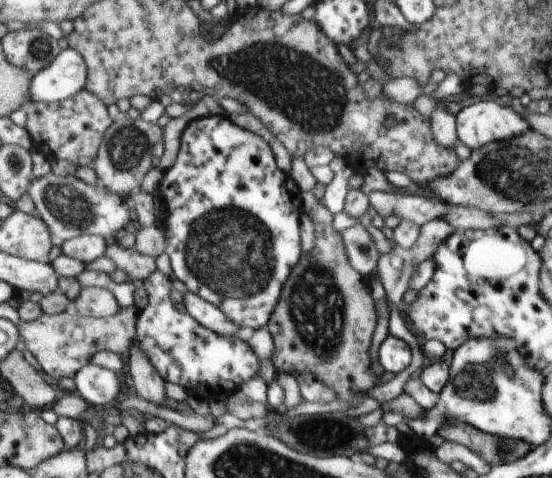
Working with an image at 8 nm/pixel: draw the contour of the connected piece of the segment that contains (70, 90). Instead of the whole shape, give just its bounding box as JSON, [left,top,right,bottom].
[29,46,89,104]

